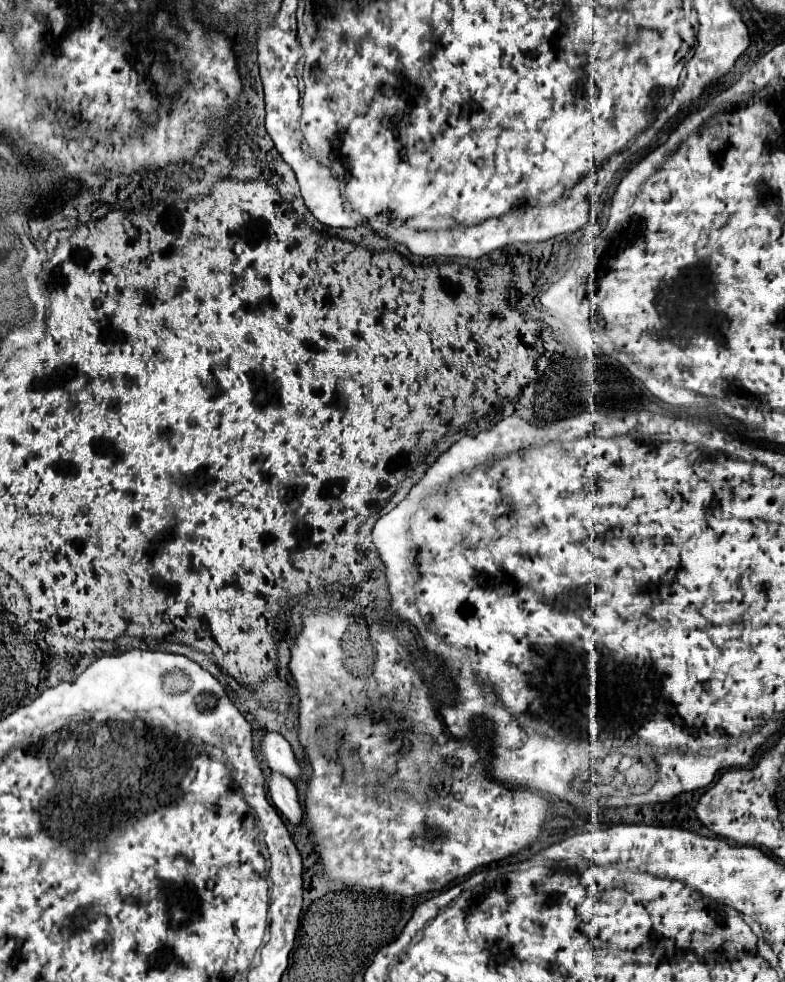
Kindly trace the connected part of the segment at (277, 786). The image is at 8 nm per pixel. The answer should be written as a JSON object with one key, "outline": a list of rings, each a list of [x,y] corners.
{"outline":[[[271,771],[267,789],[269,789],[273,805],[281,811],[281,815],[287,817],[289,823],[297,825],[301,821],[301,805],[299,805],[299,795],[297,795],[295,785],[281,773]]]}

